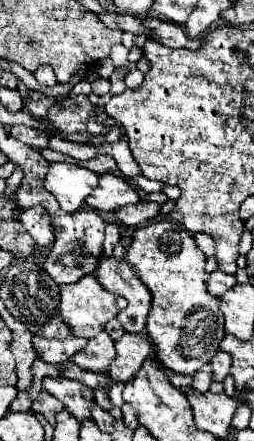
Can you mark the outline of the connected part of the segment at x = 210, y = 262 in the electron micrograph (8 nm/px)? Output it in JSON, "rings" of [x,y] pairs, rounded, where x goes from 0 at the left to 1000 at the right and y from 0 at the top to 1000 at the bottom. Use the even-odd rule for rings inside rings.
{"rings":[[[768,528],[760,533],[776,560],[815,578],[815,601],[807,601],[807,615],[815,619],[839,619],[854,610],[854,596],[846,596],[846,546],[815,533],[815,528]]]}

